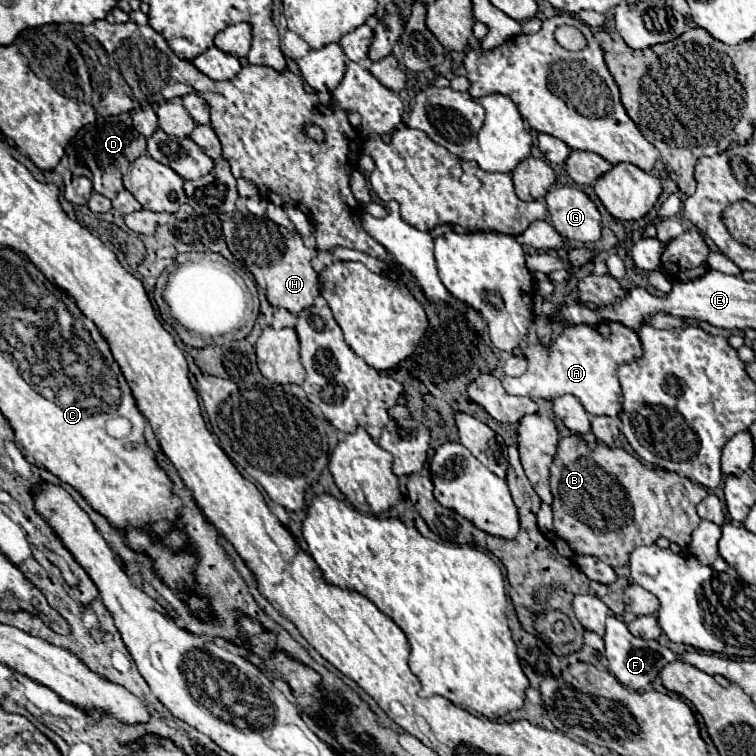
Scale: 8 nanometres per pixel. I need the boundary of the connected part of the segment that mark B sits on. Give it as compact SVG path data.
M577 434L559 442L551 464L551 492L555 498L553 530L567 540L575 554L597 556L613 568L627 564L633 548L655 544L659 536L685 548L701 522L695 510L699 498L707 496L701 486L687 478L645 466L621 448L613 450L599 442L587 442Z

